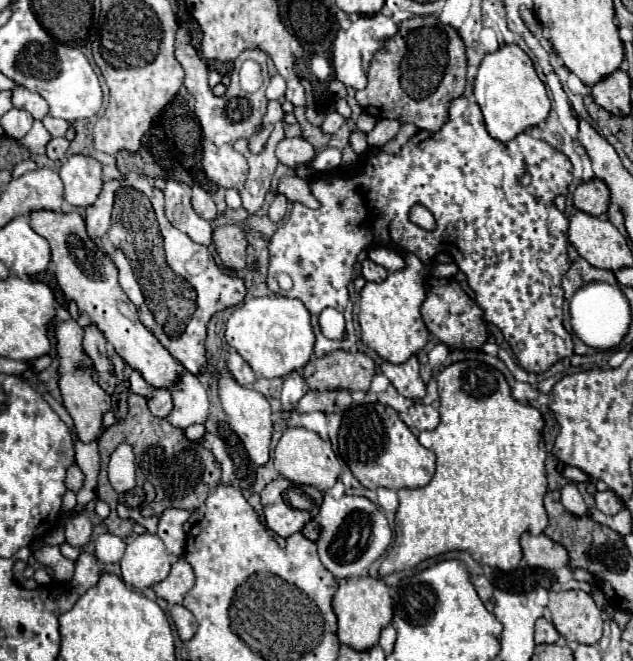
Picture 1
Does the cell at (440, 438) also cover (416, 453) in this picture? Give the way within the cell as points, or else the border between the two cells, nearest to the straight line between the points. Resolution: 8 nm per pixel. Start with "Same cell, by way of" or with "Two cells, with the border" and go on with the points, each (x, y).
Two cells, with the border (417, 434), (420, 444), (422, 444), (424, 448), (428, 448), (428, 450), (431, 450), (435, 454), (436, 471)

